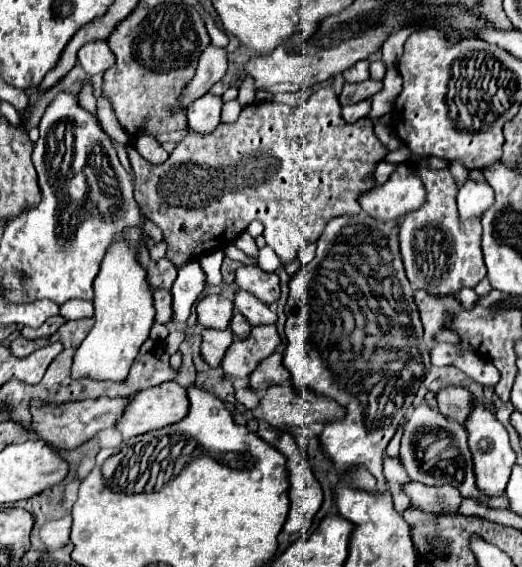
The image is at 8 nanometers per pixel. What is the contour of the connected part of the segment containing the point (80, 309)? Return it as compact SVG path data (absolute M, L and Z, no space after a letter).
M69 300L61 304L61 316L67 320L77 320L77 318L87 318L93 316L93 302L91 300Z

